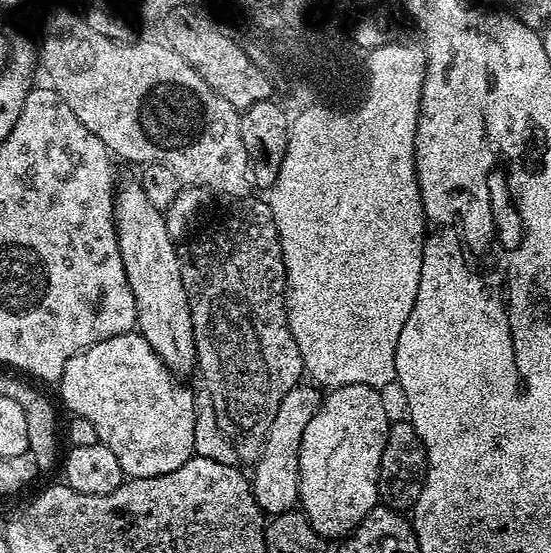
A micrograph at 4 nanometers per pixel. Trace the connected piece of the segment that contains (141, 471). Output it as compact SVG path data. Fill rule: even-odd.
M132 331L130 333L122 333L121 335L113 335L101 343L90 345L77 355L73 355L69 359L69 363L65 363L63 374L59 376L57 382L57 388L59 388L59 397L63 400L64 407L69 411L68 414L80 417L81 419L89 419L89 423L93 423L93 427L97 427L99 444L109 447L109 451L113 451L113 455L117 455L117 463L121 463L121 471L124 478L130 479L133 477L169 475L169 471L177 471L177 467L184 465L194 454L193 431L195 430L196 394L194 392L190 393L179 381L182 380L176 374L171 373L169 367L165 367L165 363L161 363L157 351L153 351L153 347L149 347L147 340L137 331Z

